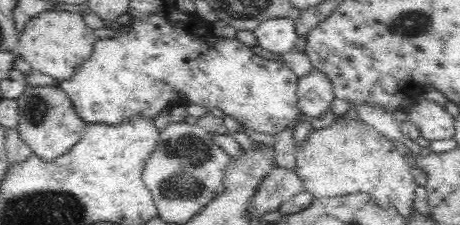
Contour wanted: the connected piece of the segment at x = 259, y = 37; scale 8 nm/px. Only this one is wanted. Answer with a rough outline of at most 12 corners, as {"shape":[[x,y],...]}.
{"shape":[[266,20],[255,28],[258,46],[277,55],[292,50],[295,20]]}

